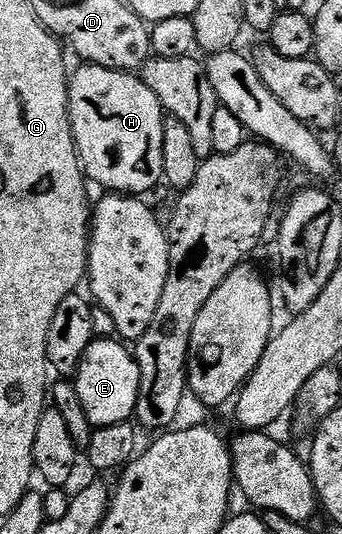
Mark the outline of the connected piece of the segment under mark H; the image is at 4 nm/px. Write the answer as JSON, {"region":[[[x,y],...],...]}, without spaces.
{"region":[[[84,64],[71,73],[68,82],[68,117],[72,123],[72,137],[81,169],[89,181],[101,184],[112,194],[143,197],[157,183],[163,181],[162,134],[166,113],[158,102],[154,90],[146,86],[139,75],[128,70],[103,68],[97,64]]]}

